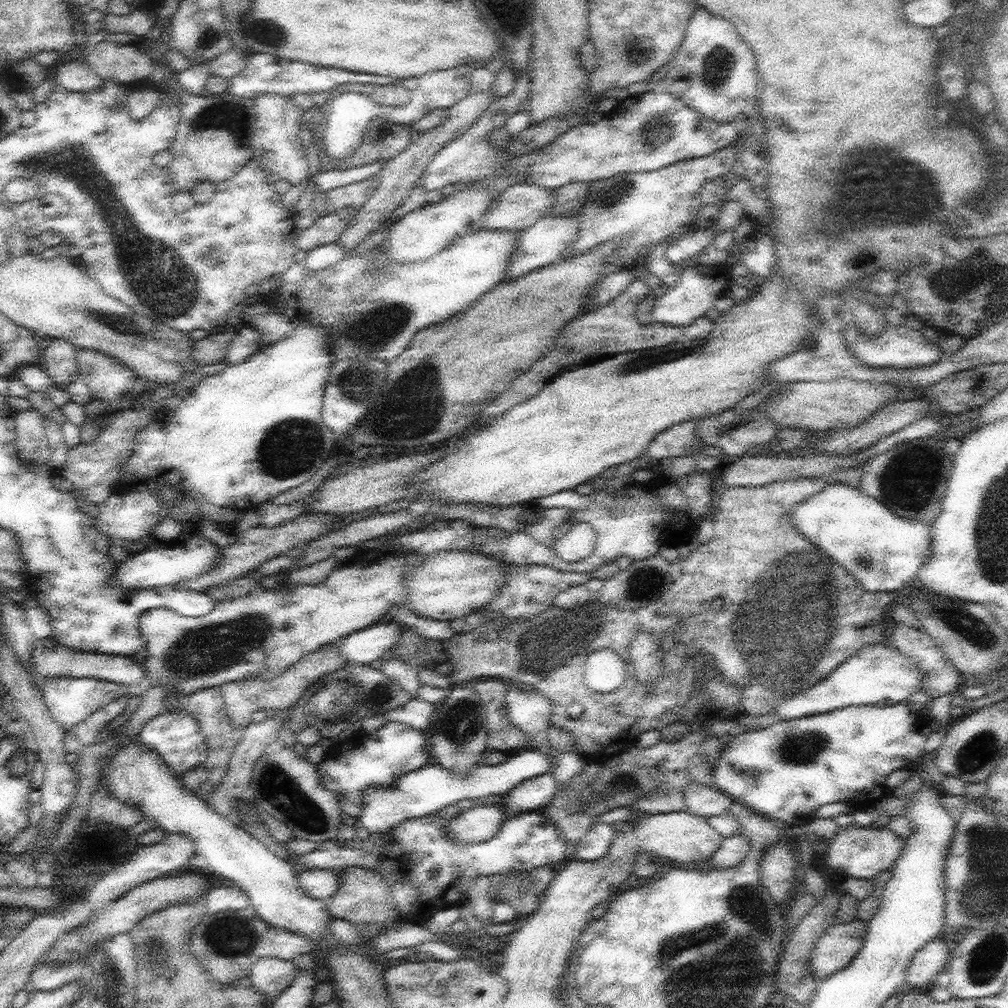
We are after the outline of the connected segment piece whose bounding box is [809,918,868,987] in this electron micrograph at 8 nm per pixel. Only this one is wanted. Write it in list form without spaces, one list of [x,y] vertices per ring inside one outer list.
[[[854,919],[834,924],[819,936],[809,956],[812,974],[818,987],[833,974],[844,970],[863,947],[867,921]]]

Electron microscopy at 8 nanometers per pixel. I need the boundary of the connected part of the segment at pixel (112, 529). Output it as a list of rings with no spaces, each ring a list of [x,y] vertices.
[[[126,491],[124,494],[114,492],[104,502],[98,504],[100,511],[98,516],[92,516],[92,522],[112,540],[120,538],[122,540],[140,540],[144,536],[150,536],[153,528],[162,521],[176,516],[168,510],[162,508],[163,503],[158,495],[152,493],[139,493],[136,491]]]

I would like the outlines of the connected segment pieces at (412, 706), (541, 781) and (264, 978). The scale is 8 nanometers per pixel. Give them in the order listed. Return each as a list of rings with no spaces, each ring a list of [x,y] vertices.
[[[413,697],[410,702],[388,712],[385,717],[388,722],[402,722],[411,728],[427,732],[433,722],[435,708],[434,703]]]
[[[551,772],[519,783],[508,794],[508,803],[505,804],[506,819],[530,811],[542,811],[551,802],[556,792],[558,792],[558,783]]]
[[[266,957],[252,967],[249,977],[253,987],[265,995],[267,1007],[284,993],[298,975],[299,966],[294,961]]]

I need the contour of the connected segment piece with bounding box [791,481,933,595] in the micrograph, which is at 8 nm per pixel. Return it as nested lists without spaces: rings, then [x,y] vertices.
[[[842,481],[832,483],[794,507],[793,526],[836,563],[850,571],[871,594],[884,594],[907,586],[916,579],[918,571],[931,555],[932,524],[906,520],[896,516],[886,504],[868,496],[861,487],[853,487]]]

